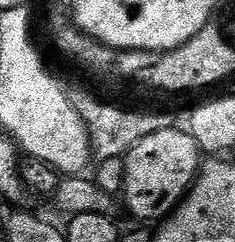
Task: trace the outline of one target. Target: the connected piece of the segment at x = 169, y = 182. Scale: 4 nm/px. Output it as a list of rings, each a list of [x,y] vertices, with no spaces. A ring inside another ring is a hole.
[[[171,125],[161,131],[152,133],[140,140],[136,146],[125,156],[126,172],[124,173],[124,187],[122,195],[126,199],[126,207],[138,219],[158,219],[162,221],[177,208],[178,204],[186,198],[196,176],[200,171],[200,148],[197,141],[192,138],[189,130],[177,131],[177,126]]]

